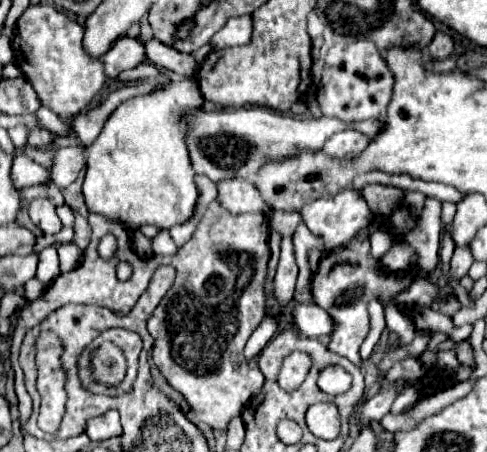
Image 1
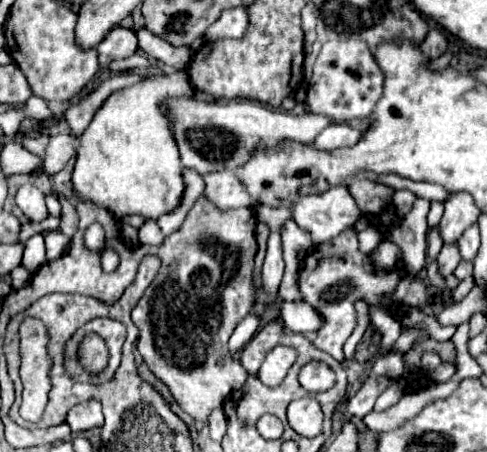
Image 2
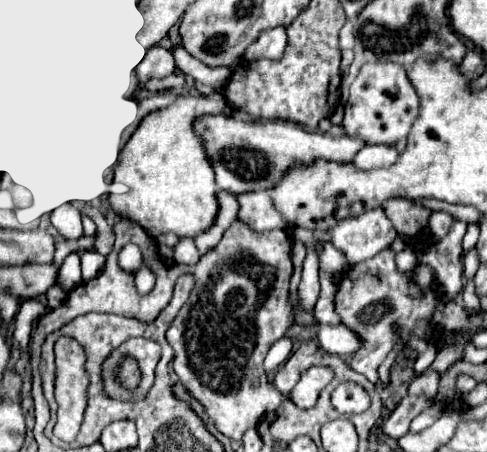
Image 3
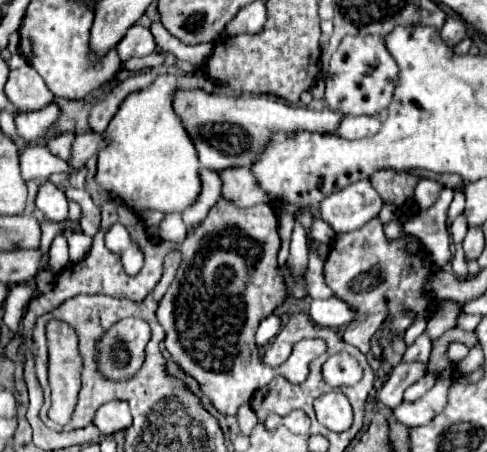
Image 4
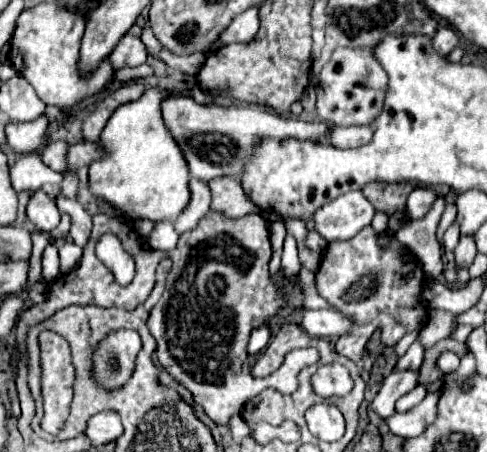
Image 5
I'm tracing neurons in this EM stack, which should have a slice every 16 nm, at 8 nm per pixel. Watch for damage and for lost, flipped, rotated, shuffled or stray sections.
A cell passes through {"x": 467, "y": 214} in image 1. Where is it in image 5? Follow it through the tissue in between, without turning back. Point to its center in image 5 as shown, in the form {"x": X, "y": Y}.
{"x": 474, "y": 208}

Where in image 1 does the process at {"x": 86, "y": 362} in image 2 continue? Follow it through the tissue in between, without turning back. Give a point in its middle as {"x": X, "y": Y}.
{"x": 109, "y": 367}

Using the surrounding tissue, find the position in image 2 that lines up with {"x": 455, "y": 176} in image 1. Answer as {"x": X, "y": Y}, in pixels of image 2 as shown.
{"x": 444, "y": 176}

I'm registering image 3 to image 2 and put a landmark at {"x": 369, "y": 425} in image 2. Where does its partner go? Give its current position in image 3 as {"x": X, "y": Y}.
{"x": 403, "y": 447}

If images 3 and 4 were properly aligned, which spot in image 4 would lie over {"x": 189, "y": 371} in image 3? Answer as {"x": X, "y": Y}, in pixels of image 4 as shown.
{"x": 180, "y": 349}

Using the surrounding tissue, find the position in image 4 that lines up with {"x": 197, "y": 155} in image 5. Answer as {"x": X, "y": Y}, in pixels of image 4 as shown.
{"x": 206, "y": 145}

